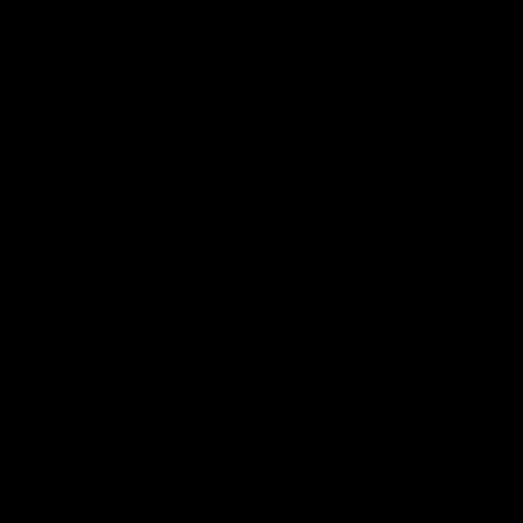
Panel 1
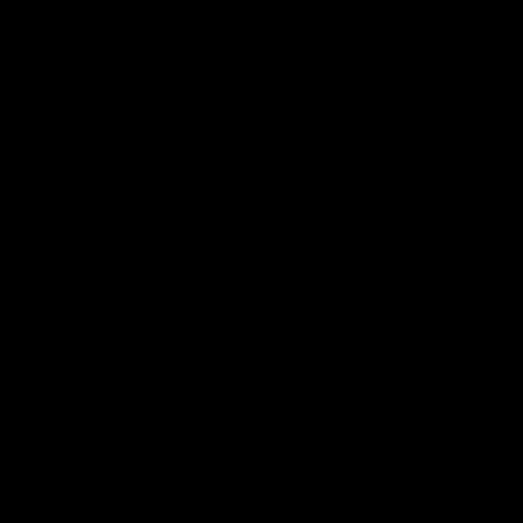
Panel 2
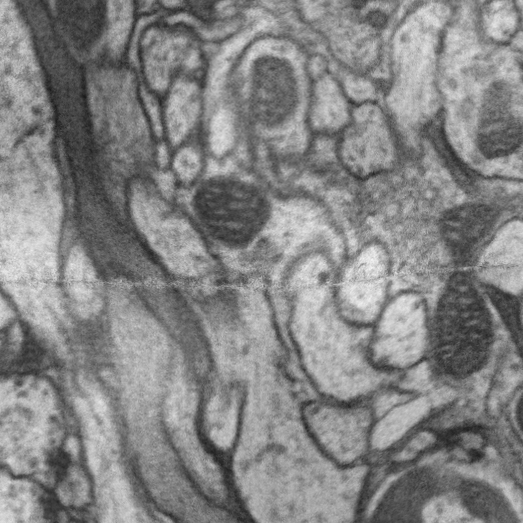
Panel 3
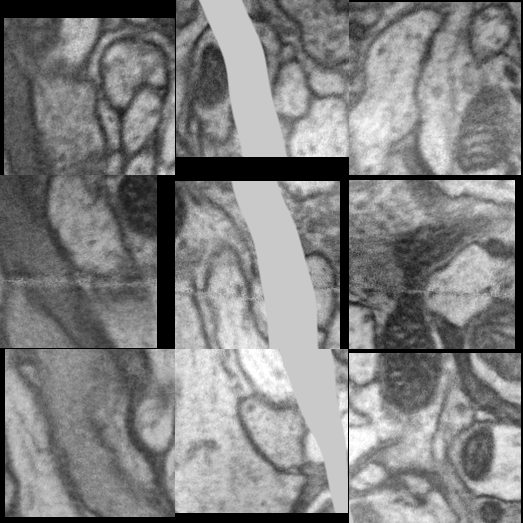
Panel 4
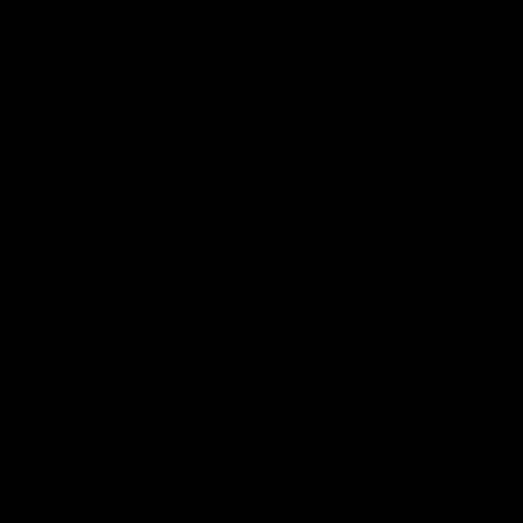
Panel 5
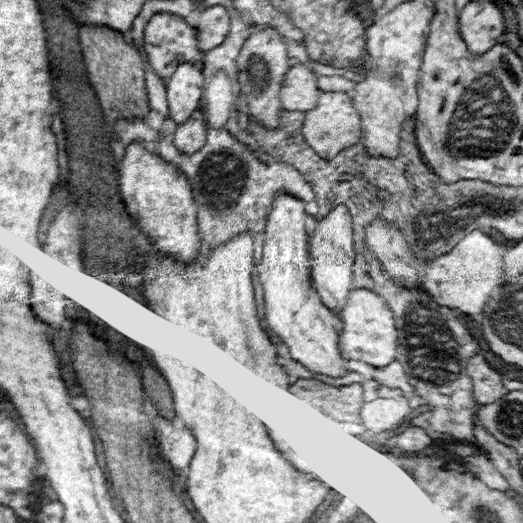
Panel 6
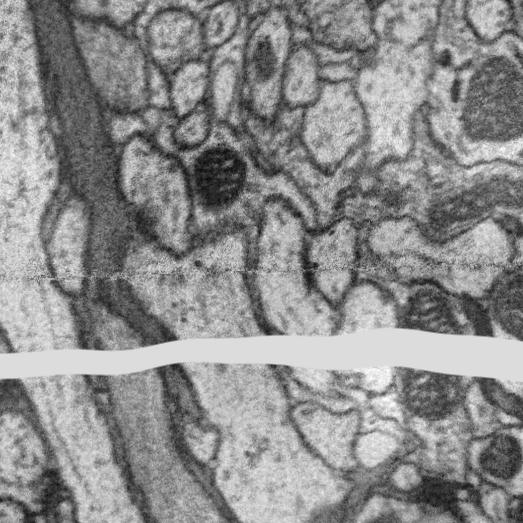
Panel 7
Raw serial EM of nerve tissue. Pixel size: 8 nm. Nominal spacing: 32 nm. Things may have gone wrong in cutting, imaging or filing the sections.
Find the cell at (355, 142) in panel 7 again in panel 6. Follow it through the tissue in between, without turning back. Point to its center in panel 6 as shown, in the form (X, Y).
(336, 124)

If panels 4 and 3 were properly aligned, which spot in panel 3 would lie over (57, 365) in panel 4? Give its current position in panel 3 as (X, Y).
(138, 370)

